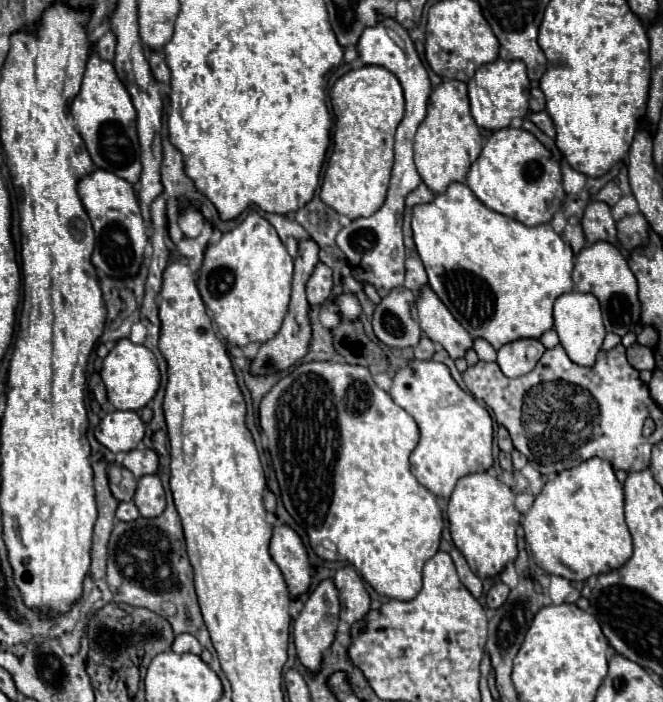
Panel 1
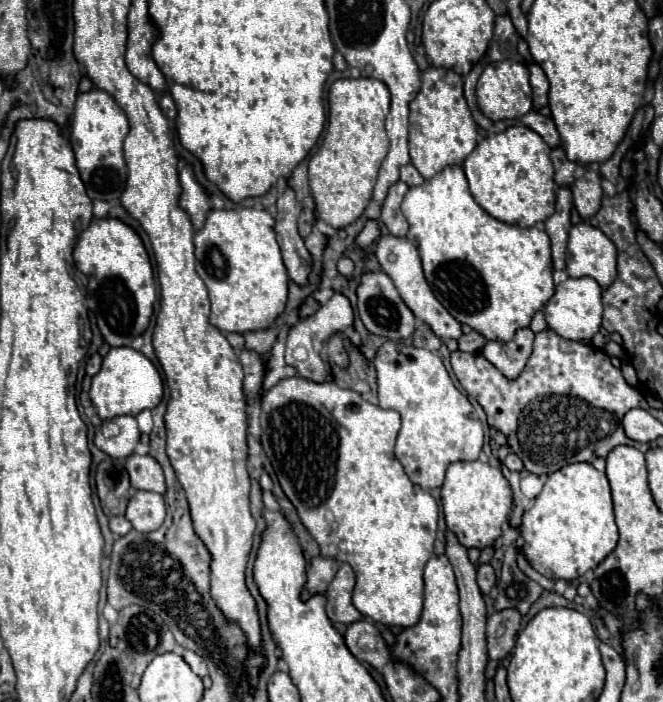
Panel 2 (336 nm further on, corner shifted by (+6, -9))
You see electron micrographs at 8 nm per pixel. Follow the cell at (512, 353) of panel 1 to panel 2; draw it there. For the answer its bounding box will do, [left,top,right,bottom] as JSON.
[482,328,534,378]

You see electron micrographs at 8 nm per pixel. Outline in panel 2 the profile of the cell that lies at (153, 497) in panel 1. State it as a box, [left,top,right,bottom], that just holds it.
[126,490,166,534]

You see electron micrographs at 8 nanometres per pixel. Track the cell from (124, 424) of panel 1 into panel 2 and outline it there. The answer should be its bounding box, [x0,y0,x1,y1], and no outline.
[94,416,140,458]

